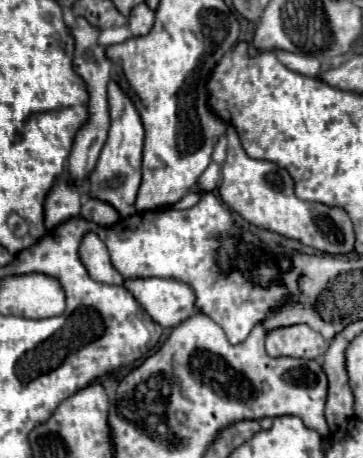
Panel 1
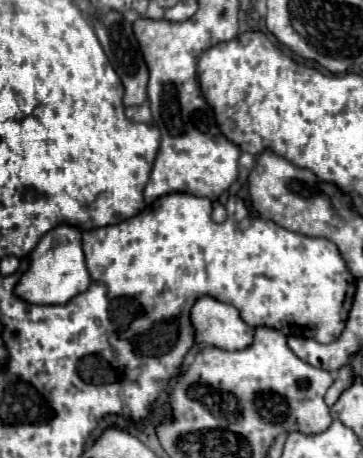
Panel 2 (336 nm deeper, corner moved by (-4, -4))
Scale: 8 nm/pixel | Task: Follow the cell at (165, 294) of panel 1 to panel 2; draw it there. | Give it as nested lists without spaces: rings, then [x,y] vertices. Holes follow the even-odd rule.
[[[200,297],[196,301],[192,307],[192,325],[196,329],[196,341],[202,345],[240,351],[254,341],[254,327],[244,323],[238,309],[212,297]]]

